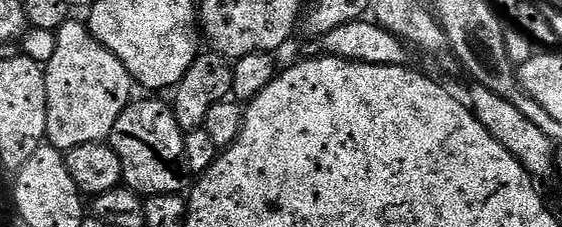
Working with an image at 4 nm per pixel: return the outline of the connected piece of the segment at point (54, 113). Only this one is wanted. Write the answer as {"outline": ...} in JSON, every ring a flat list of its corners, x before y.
{"outline":[[66,21,57,28,55,38,58,43,53,47,53,56,49,63,44,64,45,84,47,85,47,129,45,139,48,146,56,147,58,151,66,153,84,143,99,143,108,140,113,131,115,121,130,106,129,94,135,88,135,80,128,69,119,61,119,57,112,55,109,50,94,39,93,34,84,22,73,23]]}

